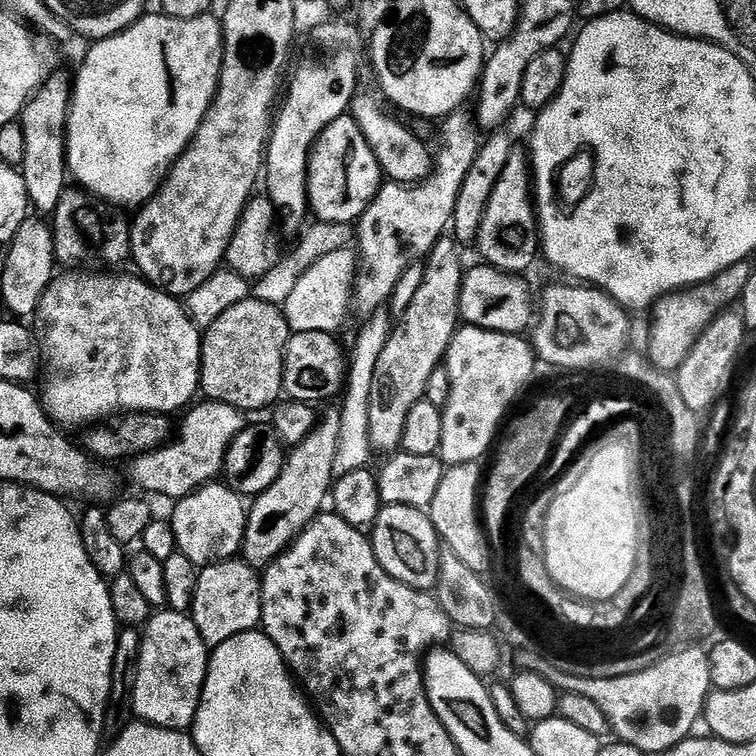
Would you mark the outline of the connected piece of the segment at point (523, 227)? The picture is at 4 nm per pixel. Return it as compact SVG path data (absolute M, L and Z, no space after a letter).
M516 158L509 159L508 165L502 170L492 193L488 198L488 203L484 207L484 212L480 215L480 228L476 231L474 248L480 251L479 259L490 268L497 268L500 272L509 274L524 274L524 271L532 264L532 256L528 251L532 248L532 220L534 224L534 206L530 201L530 188L524 183L528 180L526 168L522 161Z

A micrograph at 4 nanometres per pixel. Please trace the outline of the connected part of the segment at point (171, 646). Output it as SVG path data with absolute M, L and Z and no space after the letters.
M160 610L149 616L140 637L140 659L136 661L136 679L132 681L130 697L131 711L136 711L145 724L191 729L196 721L209 659L209 645L204 643L191 615Z

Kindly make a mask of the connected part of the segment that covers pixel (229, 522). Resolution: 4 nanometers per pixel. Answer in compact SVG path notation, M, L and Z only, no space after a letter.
M208 482L203 486L197 487L195 491L186 496L179 497L175 501L176 509L170 515L170 523L174 530L177 549L185 556L190 558L190 562L197 566L207 566L209 564L219 564L222 560L233 559L244 547L244 531L248 521L246 504L240 501L240 496L236 492L231 492L220 482Z

